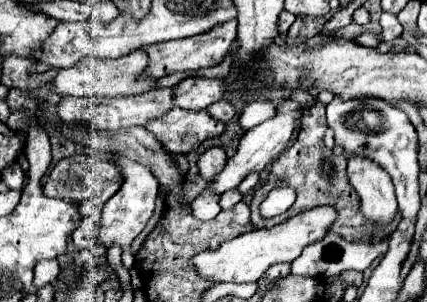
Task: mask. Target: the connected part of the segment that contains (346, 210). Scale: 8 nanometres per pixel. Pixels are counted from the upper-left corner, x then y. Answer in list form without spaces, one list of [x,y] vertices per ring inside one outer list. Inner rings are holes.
[[[316,102],[312,108],[302,112],[302,120],[300,120],[302,126],[300,126],[300,134],[298,134],[296,142],[286,152],[282,152],[282,156],[278,160],[274,160],[268,182],[262,188],[256,188],[256,192],[254,192],[254,200],[250,206],[252,224],[256,228],[272,228],[304,210],[310,210],[310,208],[322,206],[322,204],[330,204],[330,206],[338,208],[338,220],[332,228],[334,232],[344,236],[348,242],[378,242],[378,240],[382,240],[382,236],[388,236],[390,228],[370,228],[370,224],[366,224],[366,220],[362,220],[362,214],[358,208],[358,196],[354,196],[354,188],[350,188],[350,184],[346,180],[346,158],[332,154],[332,150],[328,150],[324,146],[324,132],[326,132],[324,108],[326,108],[326,104]],[[280,186],[294,188],[298,194],[296,202],[292,204],[292,208],[288,212],[284,212],[280,216],[262,218],[260,216],[262,200],[268,196],[270,190],[280,188]]]

